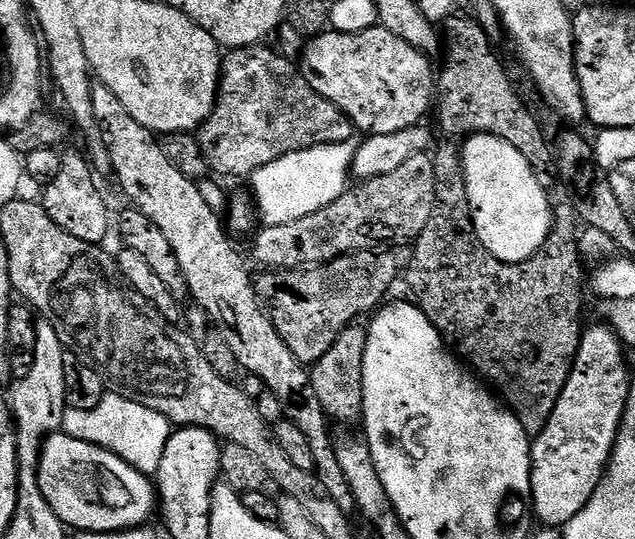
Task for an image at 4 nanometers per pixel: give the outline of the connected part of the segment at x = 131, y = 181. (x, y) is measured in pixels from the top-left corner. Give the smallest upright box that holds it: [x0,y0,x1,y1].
[93,85,349,504]

